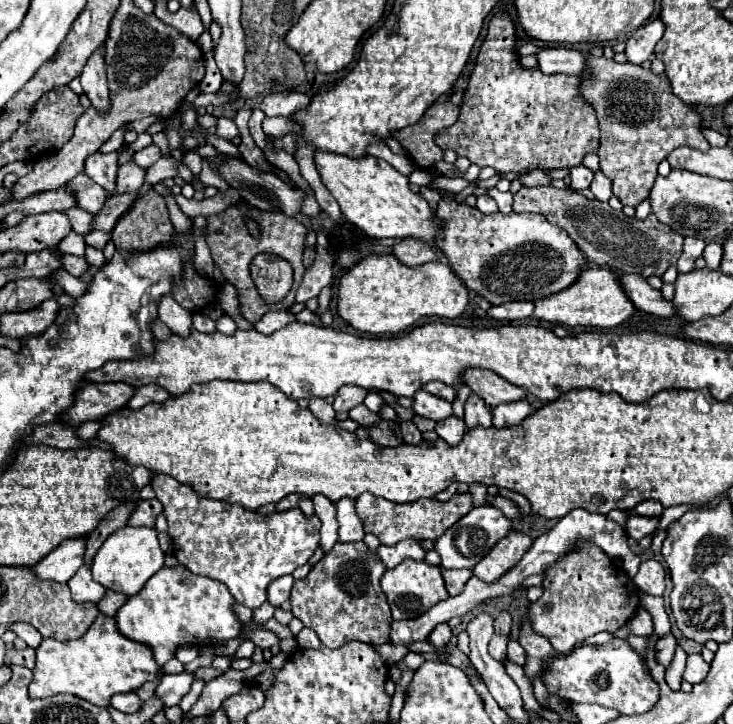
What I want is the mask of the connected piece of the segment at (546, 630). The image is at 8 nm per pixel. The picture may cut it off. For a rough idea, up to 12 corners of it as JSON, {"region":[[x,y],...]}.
{"region":[[597,545],[543,573],[531,629],[567,653],[635,615],[633,579]]}

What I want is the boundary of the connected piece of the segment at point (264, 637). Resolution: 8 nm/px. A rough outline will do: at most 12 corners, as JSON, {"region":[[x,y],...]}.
{"region":[[249,629],[243,639],[249,639],[259,649],[279,645],[273,631]]}

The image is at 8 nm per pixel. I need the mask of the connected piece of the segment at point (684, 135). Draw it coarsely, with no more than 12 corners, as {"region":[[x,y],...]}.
{"region":[[587,57],[599,167],[623,205],[677,147],[707,151],[667,75]]}

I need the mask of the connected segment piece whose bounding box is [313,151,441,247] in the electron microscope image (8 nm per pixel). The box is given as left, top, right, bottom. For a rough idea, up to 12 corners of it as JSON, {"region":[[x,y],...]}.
{"region":[[315,151],[323,185],[369,237],[435,247],[441,221],[377,157]]}

